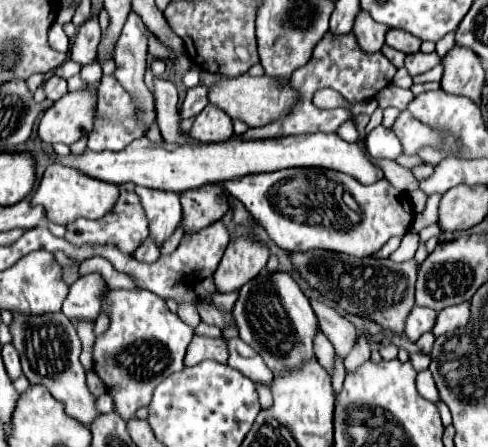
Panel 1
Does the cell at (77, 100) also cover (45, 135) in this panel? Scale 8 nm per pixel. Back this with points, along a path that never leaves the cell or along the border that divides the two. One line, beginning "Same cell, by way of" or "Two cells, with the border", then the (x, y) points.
Same cell, by way of (52, 123)

